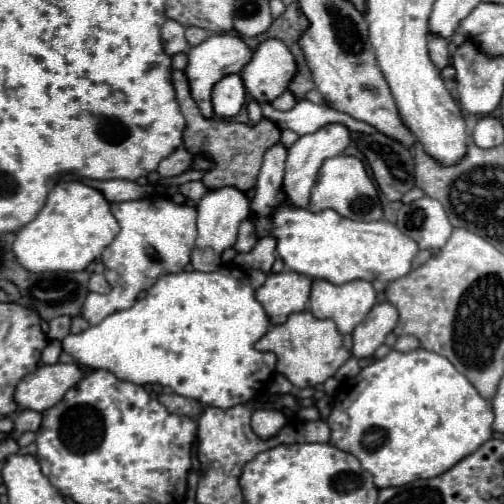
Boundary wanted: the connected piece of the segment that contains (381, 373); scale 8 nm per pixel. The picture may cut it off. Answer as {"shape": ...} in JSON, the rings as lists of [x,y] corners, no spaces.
{"shape":[[[423,348],[411,352],[391,350],[385,358],[375,358],[369,366],[365,366],[357,374],[357,380],[353,376],[347,384],[343,384],[327,424],[331,428],[329,444],[353,454],[373,476],[377,488],[393,488],[405,486],[413,480],[435,478],[455,466],[461,458],[473,454],[493,436],[493,410],[491,404],[479,396],[475,386],[457,372],[445,356]]]}

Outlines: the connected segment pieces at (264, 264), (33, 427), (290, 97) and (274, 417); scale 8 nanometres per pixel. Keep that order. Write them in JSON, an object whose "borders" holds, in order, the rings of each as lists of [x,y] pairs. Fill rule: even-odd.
{"borders":[[[[257,240],[255,248],[249,254],[237,254],[235,264],[245,268],[257,268],[265,274],[271,274],[271,266],[275,262],[275,248],[273,240]]],[[[19,412],[13,420],[13,430],[7,434],[7,438],[17,440],[21,434],[25,432],[37,432],[37,428],[41,426],[41,414],[39,412]]],[[[287,89],[279,98],[273,101],[273,104],[277,105],[277,109],[287,111],[296,105],[296,101],[293,93]]],[[[255,410],[251,416],[251,428],[261,440],[277,436],[277,432],[287,426],[289,418],[281,410]]]]}

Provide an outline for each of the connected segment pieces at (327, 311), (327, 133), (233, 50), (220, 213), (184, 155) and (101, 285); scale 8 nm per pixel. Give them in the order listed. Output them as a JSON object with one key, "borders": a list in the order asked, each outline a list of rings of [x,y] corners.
{"borders":[[[[313,280],[309,310],[317,318],[333,320],[341,334],[351,334],[375,302],[377,292],[367,280],[353,280],[341,286],[327,280]]],[[[327,124],[323,128],[319,128],[313,134],[305,134],[301,136],[287,154],[287,166],[285,166],[285,180],[283,180],[283,188],[285,188],[285,196],[289,196],[289,200],[293,200],[293,204],[297,204],[299,208],[305,208],[309,204],[309,192],[317,180],[317,172],[323,164],[323,160],[327,160],[329,156],[337,156],[341,154],[351,142],[351,132],[345,124]]],[[[219,34],[219,36],[211,36],[205,42],[191,46],[187,52],[187,68],[183,70],[187,80],[189,80],[189,88],[191,88],[191,96],[197,102],[201,114],[205,118],[213,116],[213,106],[211,106],[211,88],[227,74],[237,74],[241,72],[241,64],[245,64],[245,60],[249,60],[249,48],[245,46],[245,42],[239,36],[229,36],[229,34]]],[[[221,188],[217,192],[207,192],[197,204],[197,242],[191,252],[191,266],[199,272],[215,272],[221,264],[221,254],[225,248],[231,248],[237,240],[237,228],[241,220],[249,216],[249,198],[237,188]]],[[[179,146],[171,156],[163,158],[163,160],[159,162],[157,172],[159,172],[163,178],[179,176],[179,174],[183,174],[185,170],[189,170],[191,162],[193,162],[193,156],[191,156],[183,146]]],[[[91,274],[91,278],[89,278],[89,290],[91,292],[99,292],[99,294],[109,292],[109,284],[107,284],[105,276],[103,274]]]]}

